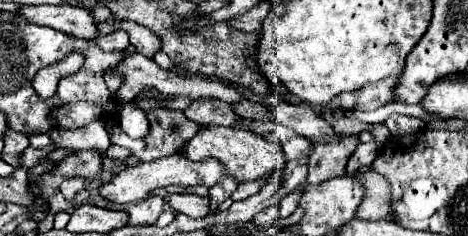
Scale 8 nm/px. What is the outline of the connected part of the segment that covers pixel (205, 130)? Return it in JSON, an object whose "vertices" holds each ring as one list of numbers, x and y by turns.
{"vertices":[[213,124,199,128,197,136,193,136,191,142,185,146,183,156,189,160,215,156,227,166,227,170,231,170,231,176,235,176,241,182,249,182,259,176,281,172,285,166,285,156,283,156,283,150,277,142,271,142,265,136,259,136,251,130,225,128,225,126,213,126]]}

